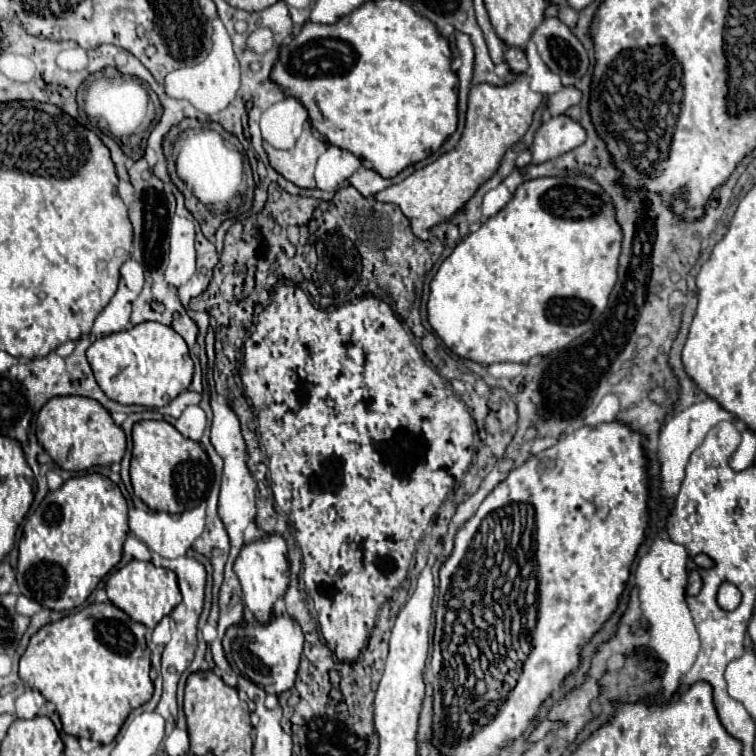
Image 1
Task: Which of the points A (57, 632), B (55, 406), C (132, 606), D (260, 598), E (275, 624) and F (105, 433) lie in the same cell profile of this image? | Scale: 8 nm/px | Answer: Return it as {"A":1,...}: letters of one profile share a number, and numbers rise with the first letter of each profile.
{"A":1,"B":2,"C":3,"D":4,"E":5,"F":2}

